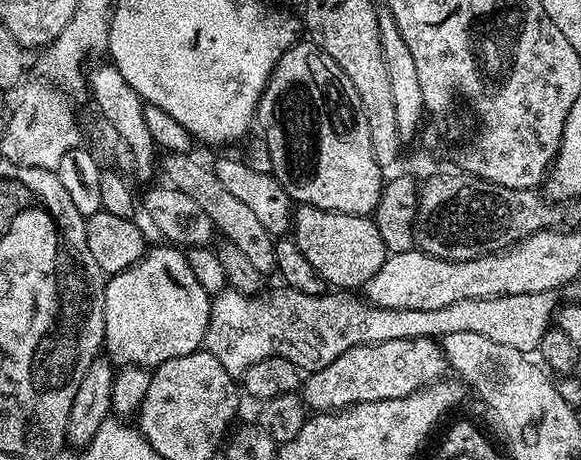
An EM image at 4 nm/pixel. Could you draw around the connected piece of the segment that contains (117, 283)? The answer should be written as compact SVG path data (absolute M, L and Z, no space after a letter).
M160 244L147 251L140 261L120 274L113 274L104 283L104 344L103 353L113 367L146 366L155 368L166 360L186 356L201 349L210 324L212 298L198 284L190 270L183 249L172 244Z

